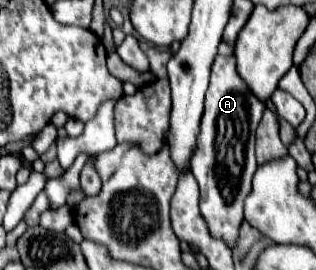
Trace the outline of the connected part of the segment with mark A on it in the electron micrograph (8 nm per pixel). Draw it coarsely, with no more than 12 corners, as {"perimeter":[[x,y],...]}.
{"perimeter":[[217,55],[191,155],[209,231],[237,241],[265,105]]}

